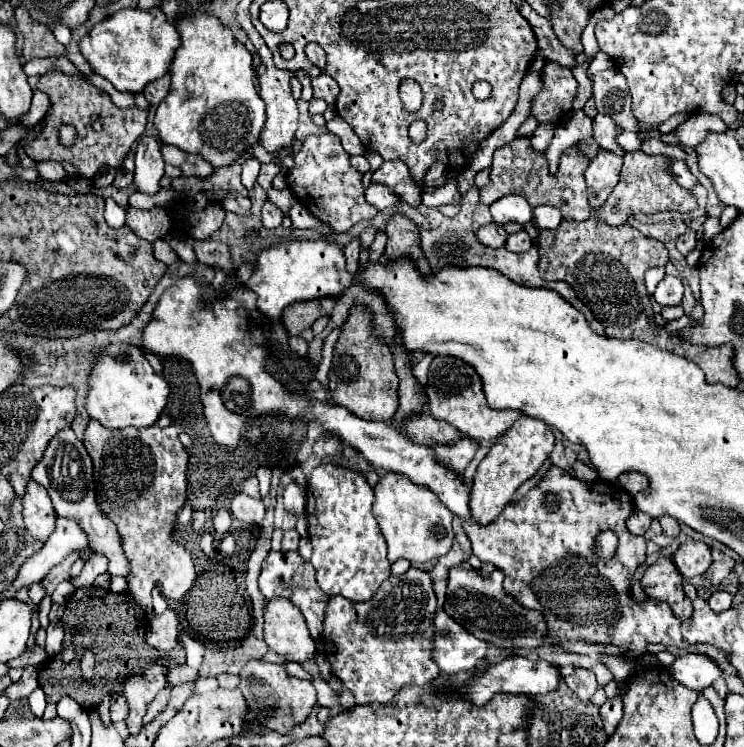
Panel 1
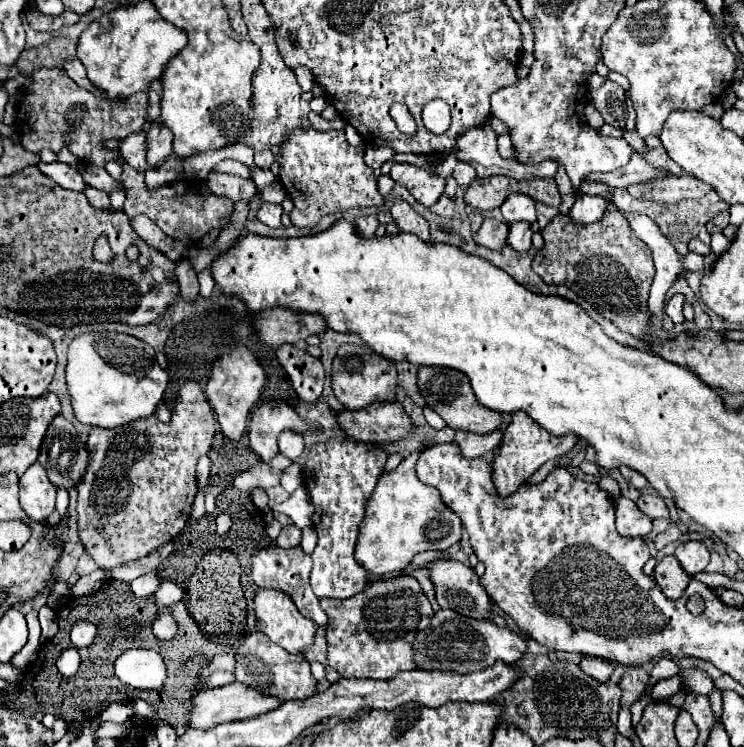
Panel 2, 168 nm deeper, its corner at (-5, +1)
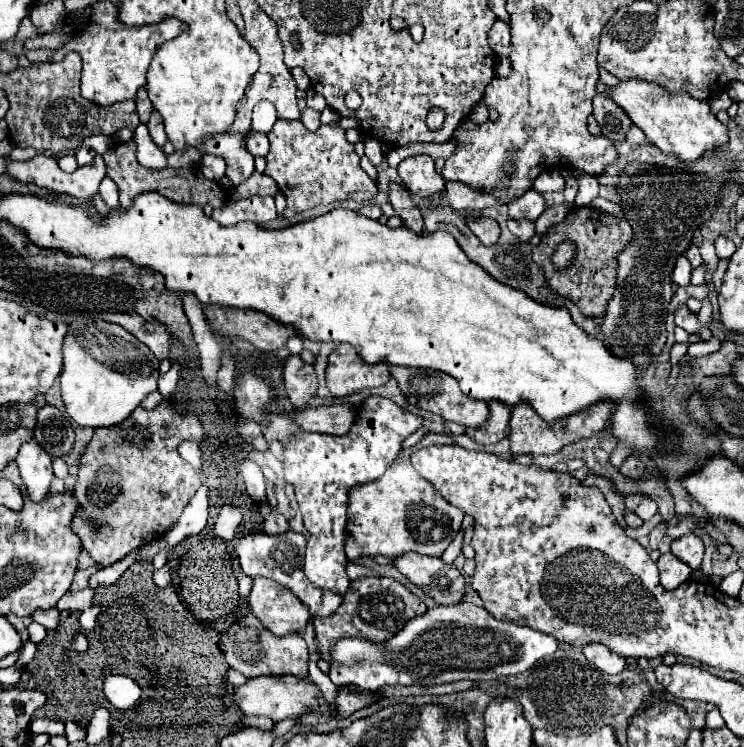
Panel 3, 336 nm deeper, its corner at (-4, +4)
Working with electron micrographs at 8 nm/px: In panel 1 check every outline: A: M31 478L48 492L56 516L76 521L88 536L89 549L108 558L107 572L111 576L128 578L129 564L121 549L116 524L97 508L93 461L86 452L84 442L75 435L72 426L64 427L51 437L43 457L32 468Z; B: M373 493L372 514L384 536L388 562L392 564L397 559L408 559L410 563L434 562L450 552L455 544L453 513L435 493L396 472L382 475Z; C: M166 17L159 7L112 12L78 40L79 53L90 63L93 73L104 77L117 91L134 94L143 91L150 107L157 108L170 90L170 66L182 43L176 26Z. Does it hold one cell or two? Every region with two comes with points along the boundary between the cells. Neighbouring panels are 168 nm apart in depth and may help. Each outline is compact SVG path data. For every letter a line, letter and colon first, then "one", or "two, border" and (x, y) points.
A: one
B: one
C: two, border (169, 71), (160, 78), (152, 80), (143, 90)

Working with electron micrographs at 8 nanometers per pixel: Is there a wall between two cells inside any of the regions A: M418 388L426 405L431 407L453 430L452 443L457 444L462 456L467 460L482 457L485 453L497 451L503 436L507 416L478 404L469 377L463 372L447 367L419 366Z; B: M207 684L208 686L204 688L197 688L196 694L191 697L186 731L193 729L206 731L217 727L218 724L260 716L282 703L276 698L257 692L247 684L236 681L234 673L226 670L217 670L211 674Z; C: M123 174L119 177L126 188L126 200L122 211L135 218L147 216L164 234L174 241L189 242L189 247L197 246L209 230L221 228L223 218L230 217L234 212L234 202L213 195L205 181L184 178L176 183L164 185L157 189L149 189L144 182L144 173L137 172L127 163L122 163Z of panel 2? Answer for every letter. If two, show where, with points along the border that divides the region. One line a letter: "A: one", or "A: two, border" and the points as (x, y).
A: two, border (502, 430), (496, 429), (483, 434), (461, 429), (457, 431)
B: two, border (235, 681), (218, 686), (208, 686)
C: one

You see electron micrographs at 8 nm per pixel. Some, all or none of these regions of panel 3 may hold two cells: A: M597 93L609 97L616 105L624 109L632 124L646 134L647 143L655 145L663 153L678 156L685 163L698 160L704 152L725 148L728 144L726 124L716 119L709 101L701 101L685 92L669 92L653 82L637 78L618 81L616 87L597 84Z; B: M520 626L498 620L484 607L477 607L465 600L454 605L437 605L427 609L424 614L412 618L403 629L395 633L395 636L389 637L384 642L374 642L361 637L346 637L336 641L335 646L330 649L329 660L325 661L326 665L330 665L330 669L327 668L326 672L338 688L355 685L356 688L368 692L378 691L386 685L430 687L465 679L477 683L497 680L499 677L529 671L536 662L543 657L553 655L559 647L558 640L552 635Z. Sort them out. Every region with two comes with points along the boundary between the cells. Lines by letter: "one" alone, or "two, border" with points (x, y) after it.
A: one
B: one

